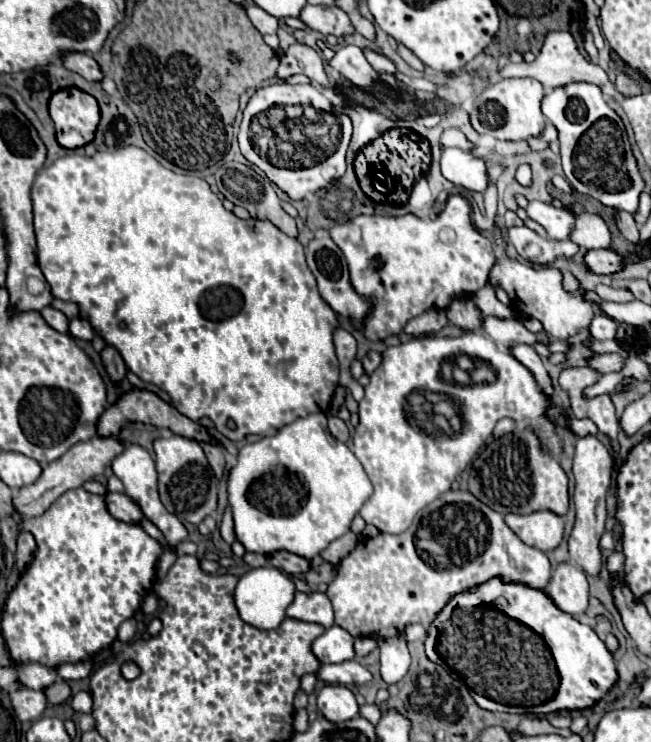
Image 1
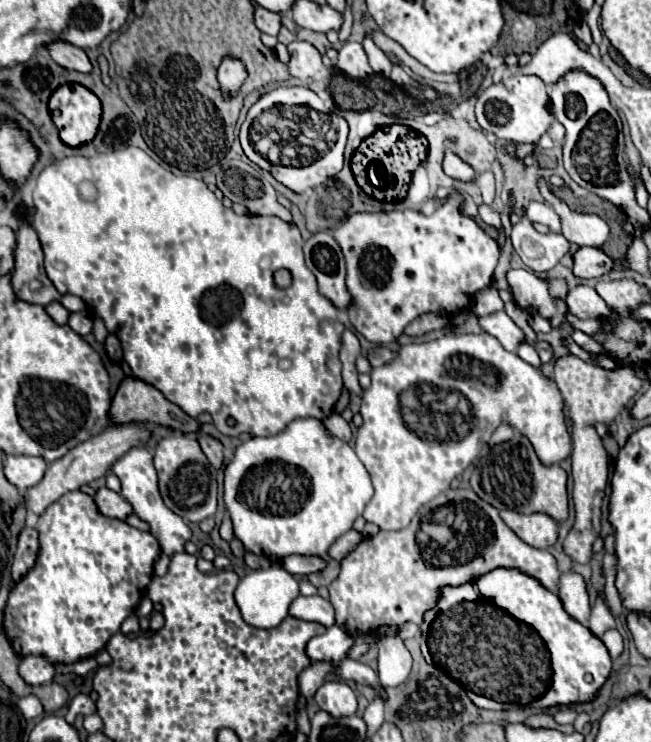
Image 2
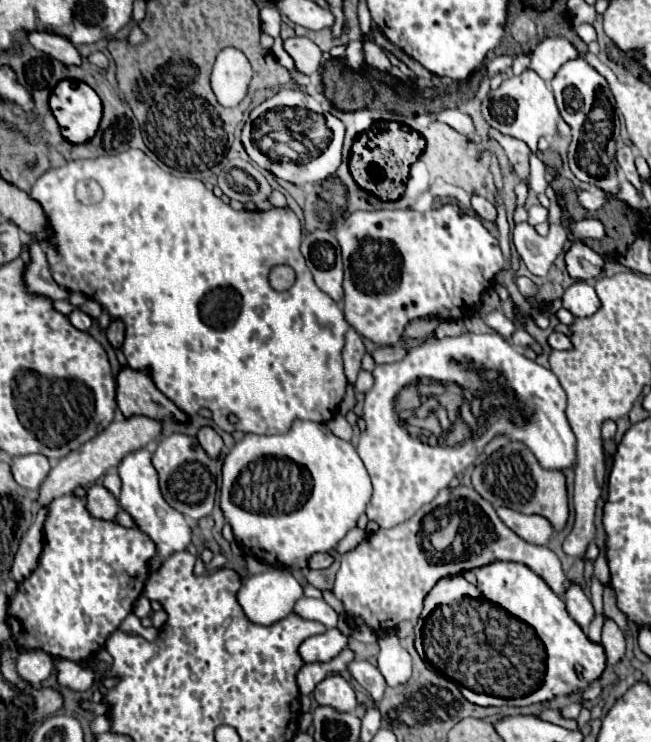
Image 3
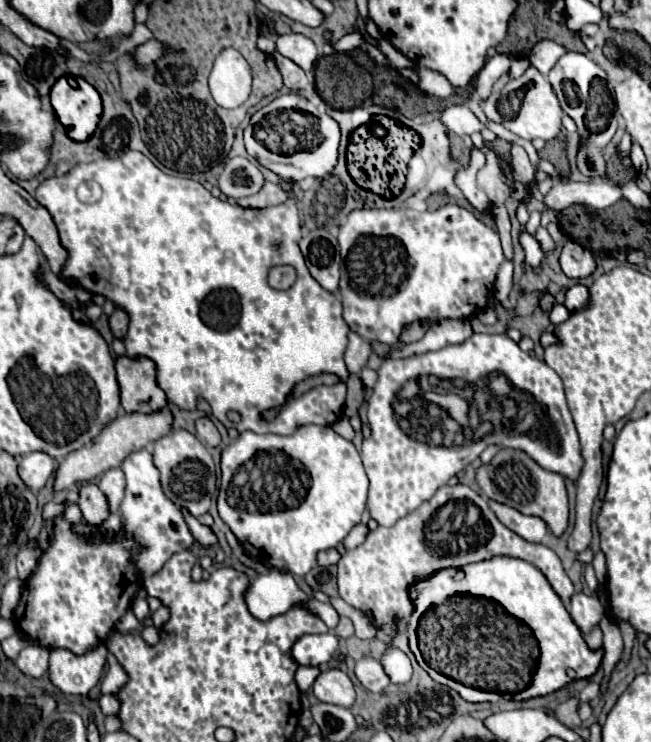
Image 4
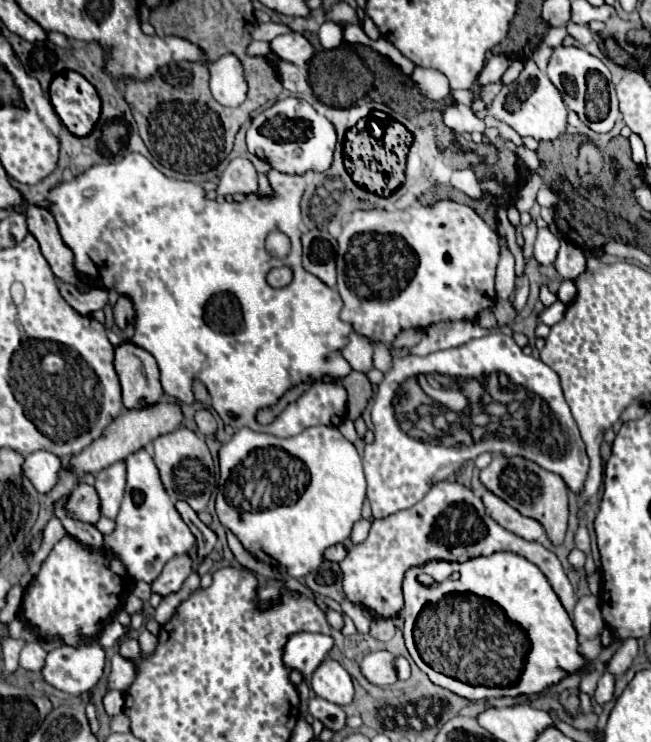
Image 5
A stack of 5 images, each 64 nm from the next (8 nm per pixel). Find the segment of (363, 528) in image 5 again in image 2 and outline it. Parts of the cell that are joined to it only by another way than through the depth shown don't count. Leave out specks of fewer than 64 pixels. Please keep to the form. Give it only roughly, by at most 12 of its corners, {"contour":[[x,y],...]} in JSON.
{"contour":[[348,530],[328,550],[328,556],[342,560],[362,540],[362,534]]}

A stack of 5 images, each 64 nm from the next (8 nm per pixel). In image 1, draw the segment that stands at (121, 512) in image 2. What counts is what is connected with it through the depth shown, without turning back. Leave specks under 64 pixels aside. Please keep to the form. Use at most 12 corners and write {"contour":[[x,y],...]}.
{"contour":[[108,492],[108,512],[122,522],[140,524],[144,514],[126,494]]}

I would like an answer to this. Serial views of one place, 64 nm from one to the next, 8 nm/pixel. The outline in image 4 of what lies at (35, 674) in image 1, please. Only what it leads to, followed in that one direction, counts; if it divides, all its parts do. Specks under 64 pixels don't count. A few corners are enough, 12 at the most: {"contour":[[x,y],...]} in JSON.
{"contour":[[28,644],[14,660],[28,678],[48,672],[48,648]]}

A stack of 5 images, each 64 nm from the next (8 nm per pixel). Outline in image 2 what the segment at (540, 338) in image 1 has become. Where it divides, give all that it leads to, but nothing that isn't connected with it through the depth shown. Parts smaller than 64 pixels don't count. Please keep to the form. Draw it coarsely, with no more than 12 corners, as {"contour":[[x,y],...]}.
{"contour":[[506,312],[478,318],[486,334],[510,352],[526,338]]}

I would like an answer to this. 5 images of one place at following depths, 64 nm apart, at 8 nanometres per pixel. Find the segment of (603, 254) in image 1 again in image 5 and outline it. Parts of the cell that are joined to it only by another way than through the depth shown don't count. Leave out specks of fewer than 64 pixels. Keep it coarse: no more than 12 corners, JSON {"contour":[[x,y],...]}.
{"contour":[[562,240],[556,264],[564,280],[586,272],[584,252]]}

